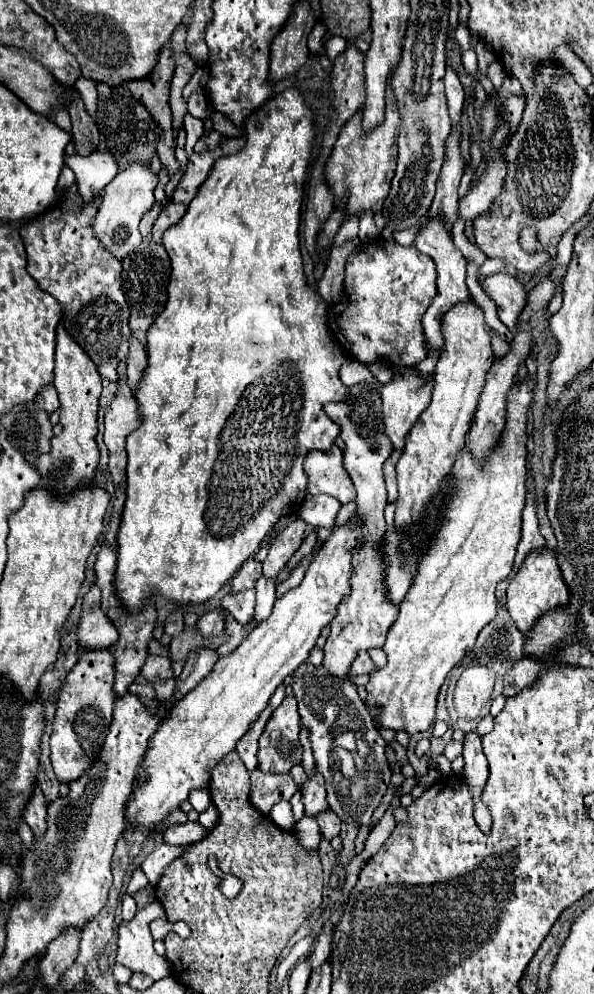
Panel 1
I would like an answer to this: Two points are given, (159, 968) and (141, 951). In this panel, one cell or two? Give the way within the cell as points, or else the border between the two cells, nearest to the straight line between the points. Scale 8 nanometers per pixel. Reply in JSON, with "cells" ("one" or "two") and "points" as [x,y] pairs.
{"cells":"one","points":[[148,962]]}

